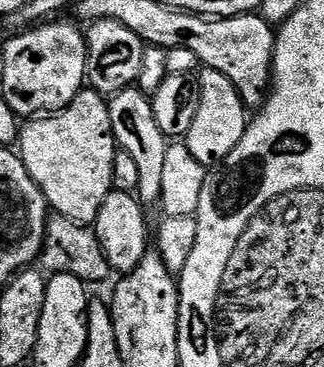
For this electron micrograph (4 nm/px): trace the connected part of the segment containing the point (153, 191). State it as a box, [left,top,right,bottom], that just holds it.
[109,85,168,204]

